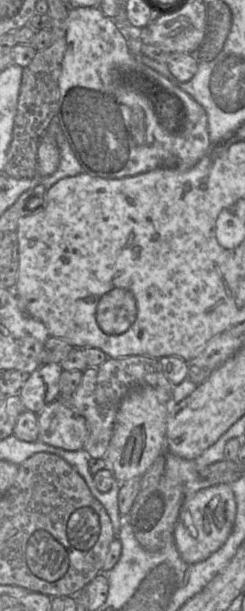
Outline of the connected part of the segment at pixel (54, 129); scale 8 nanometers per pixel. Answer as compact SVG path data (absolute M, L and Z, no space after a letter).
M53 117L46 131L55 137L60 152L60 162L57 170L51 175L39 176L39 183L49 189L60 179L82 173L82 168L76 159L56 117Z

